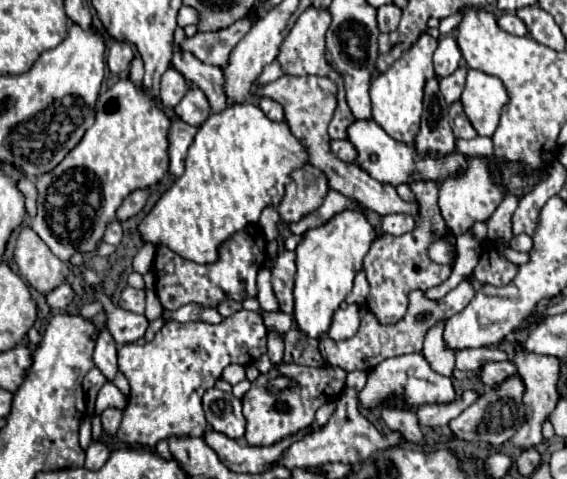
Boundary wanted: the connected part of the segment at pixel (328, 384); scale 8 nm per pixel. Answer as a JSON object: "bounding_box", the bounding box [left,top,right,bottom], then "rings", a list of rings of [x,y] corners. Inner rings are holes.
{"bounding_box":[242,362,346,446],"rings":[[[282,362],[278,368],[272,368],[268,374],[258,376],[252,382],[252,388],[244,394],[242,398],[242,406],[244,406],[244,416],[246,416],[246,436],[244,440],[250,446],[270,446],[276,444],[278,440],[296,434],[298,430],[310,426],[314,422],[314,414],[316,410],[338,398],[338,394],[344,390],[346,386],[346,372],[342,368],[332,368],[332,366],[322,366],[322,368],[310,368],[310,366],[300,366],[300,364],[288,364]],[[286,374],[290,378],[296,380],[296,388],[286,390],[286,392],[278,392],[278,394],[270,394],[266,390],[266,382],[274,376]]]}

